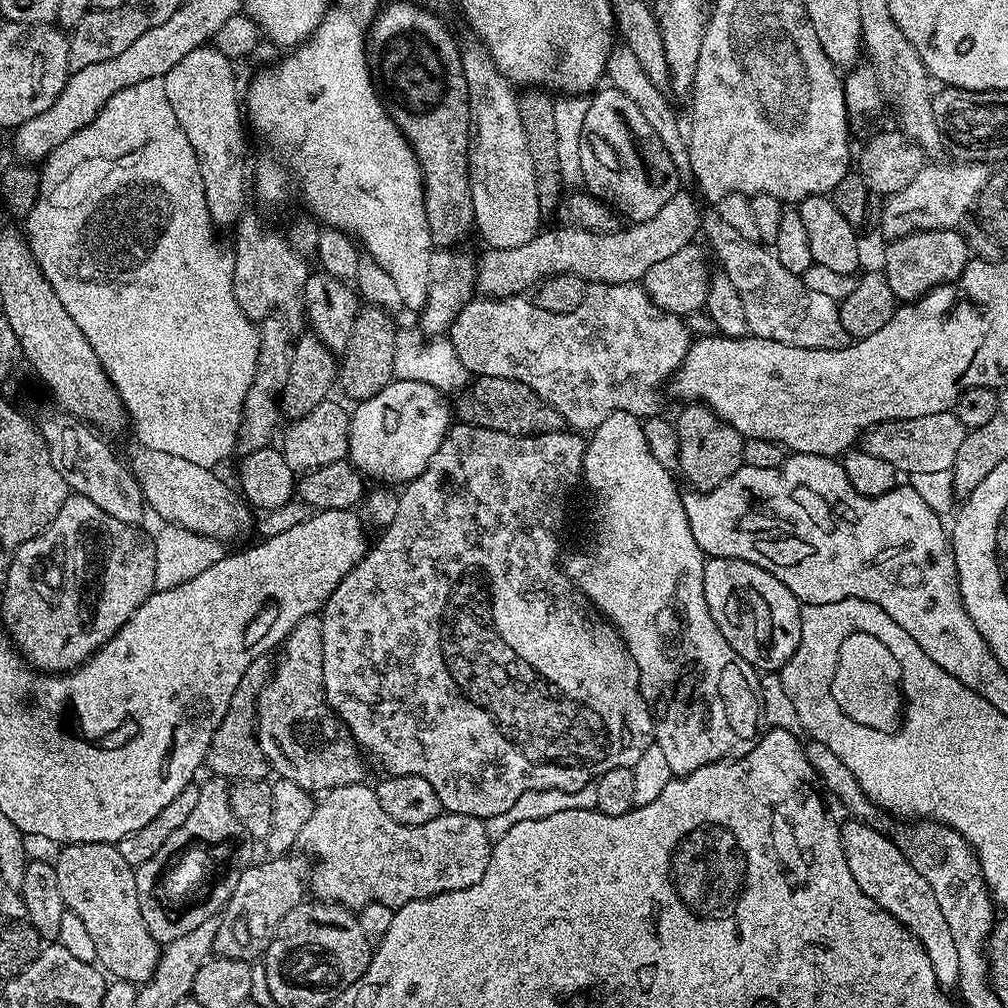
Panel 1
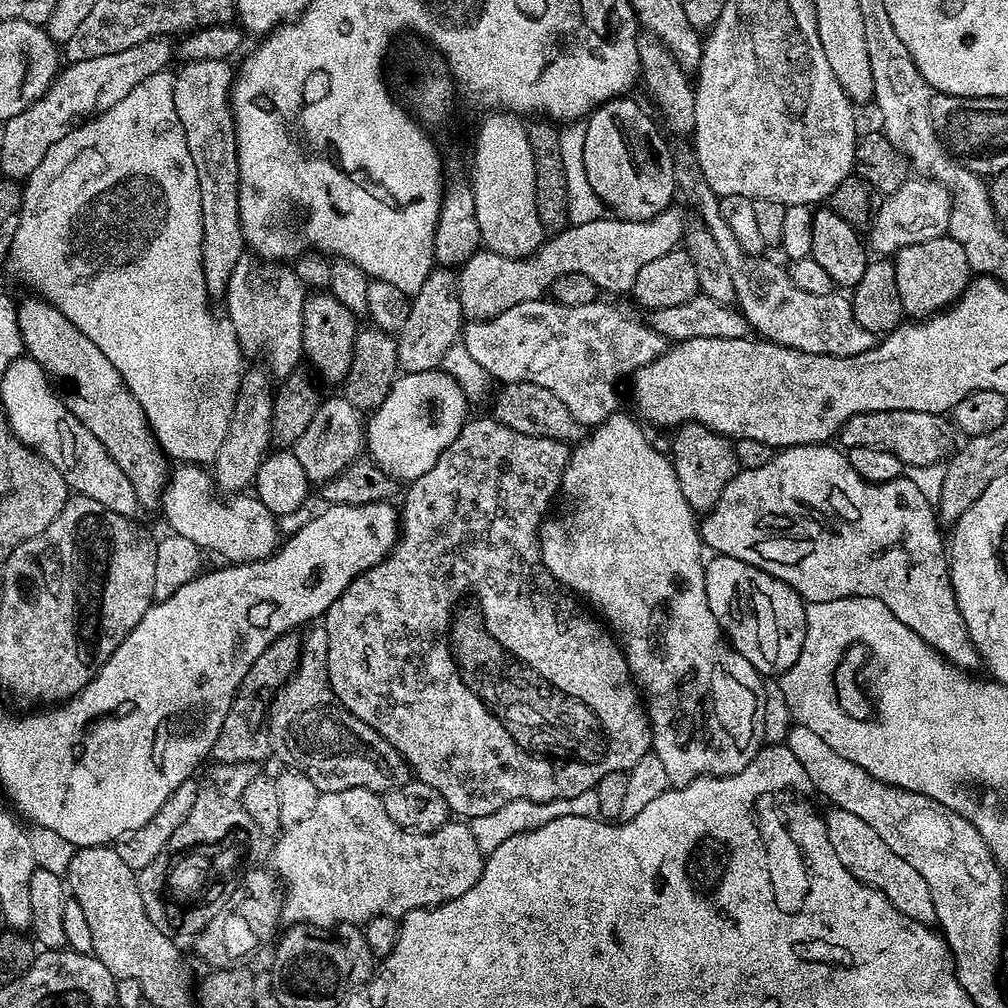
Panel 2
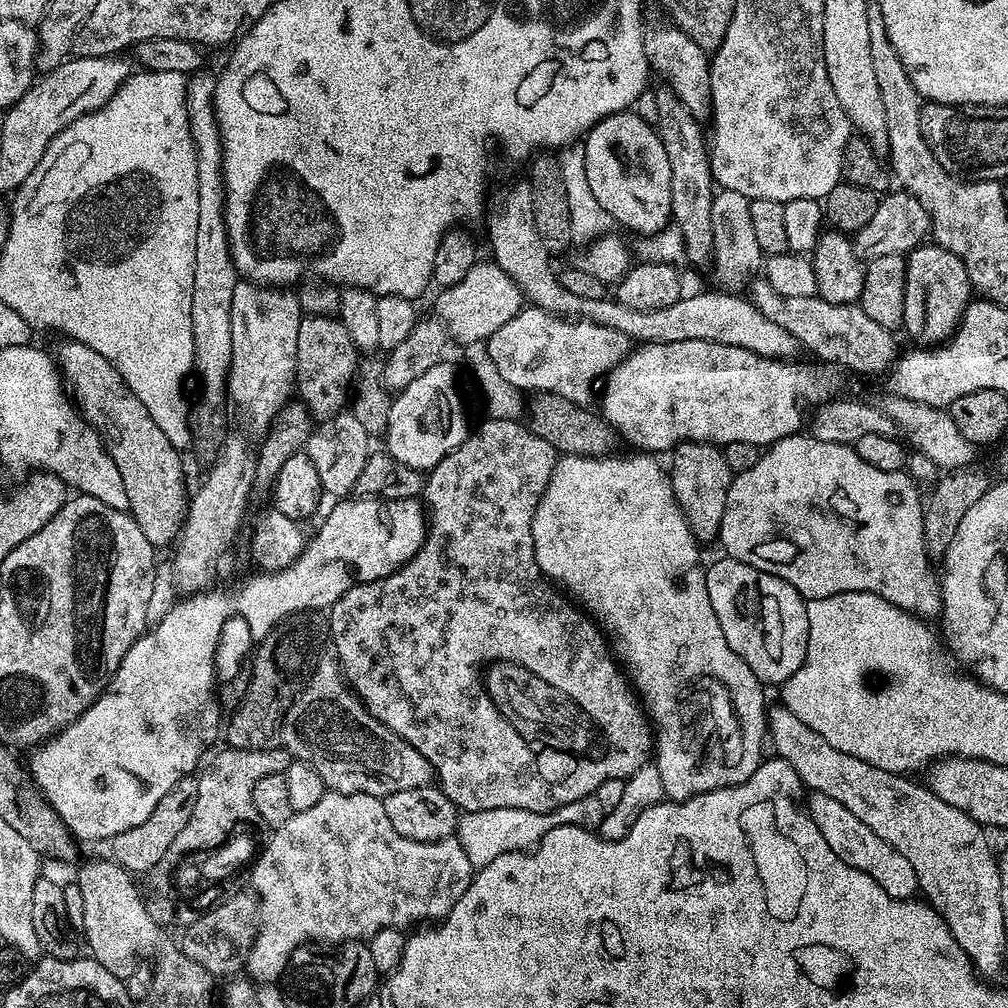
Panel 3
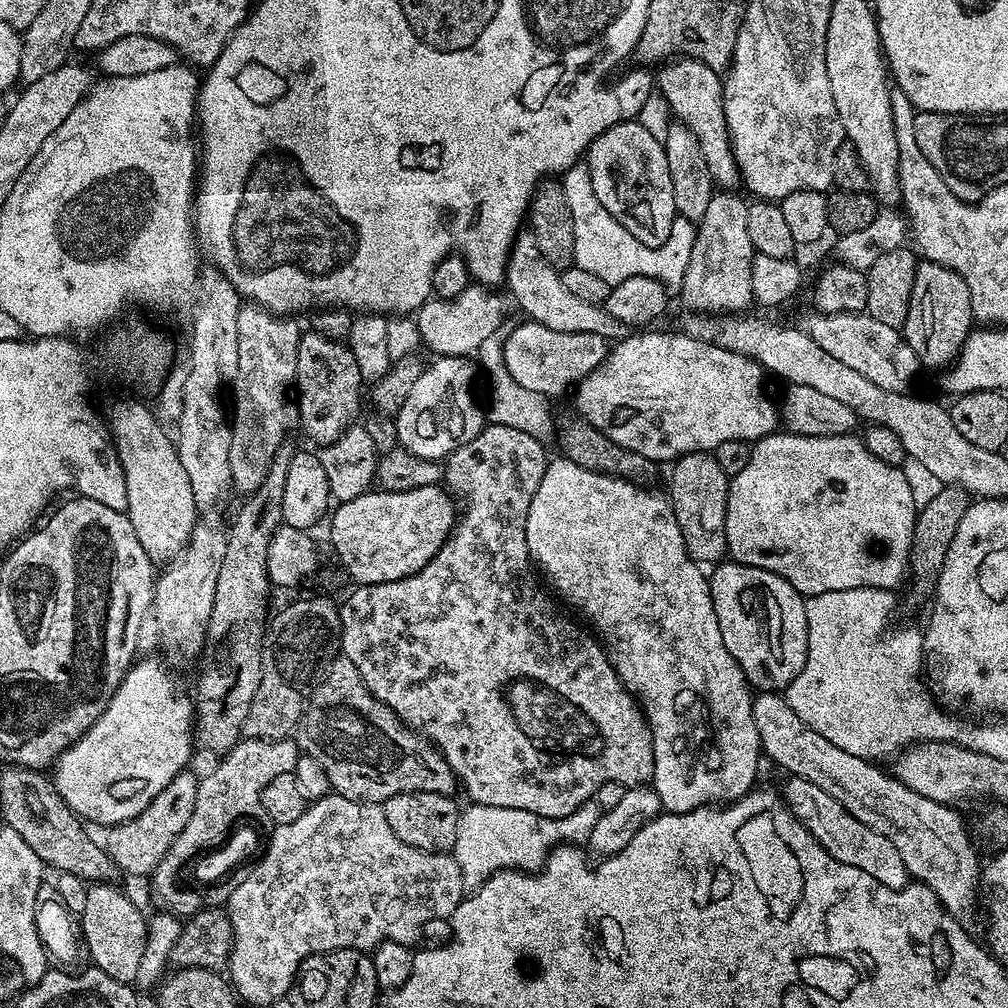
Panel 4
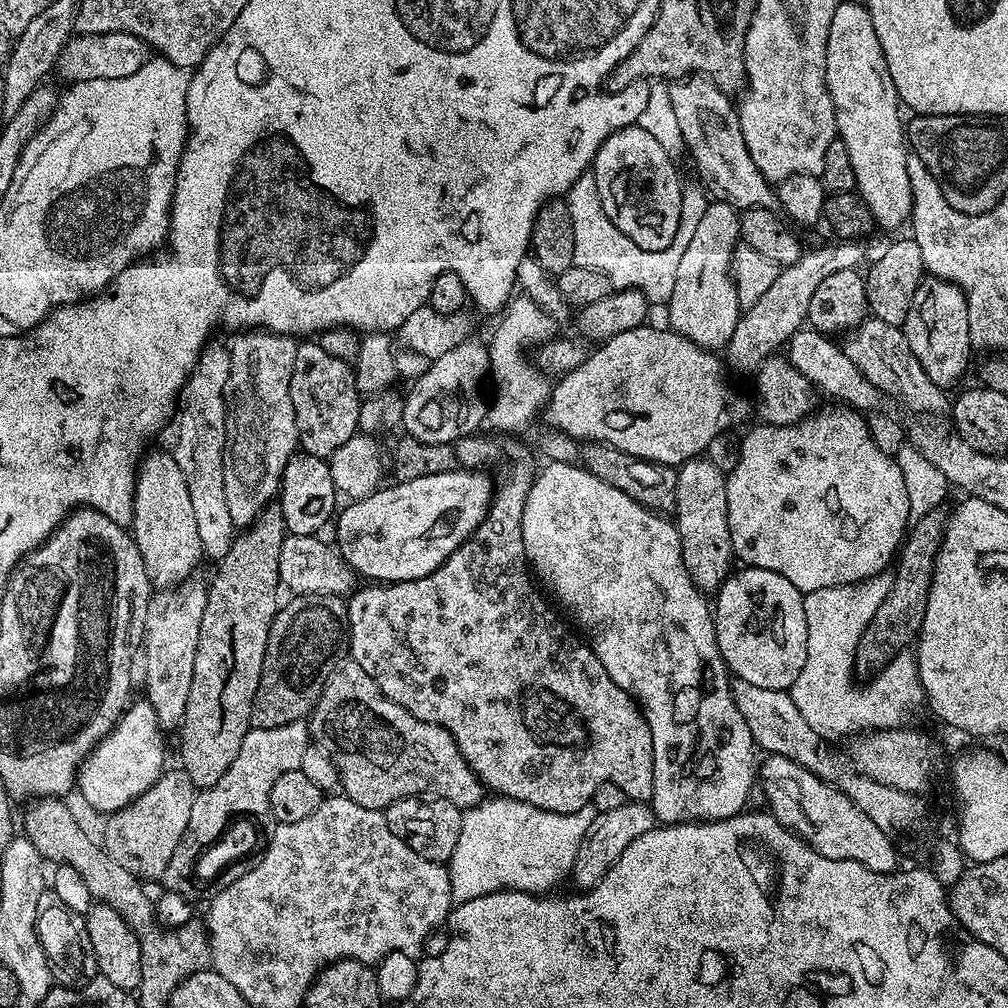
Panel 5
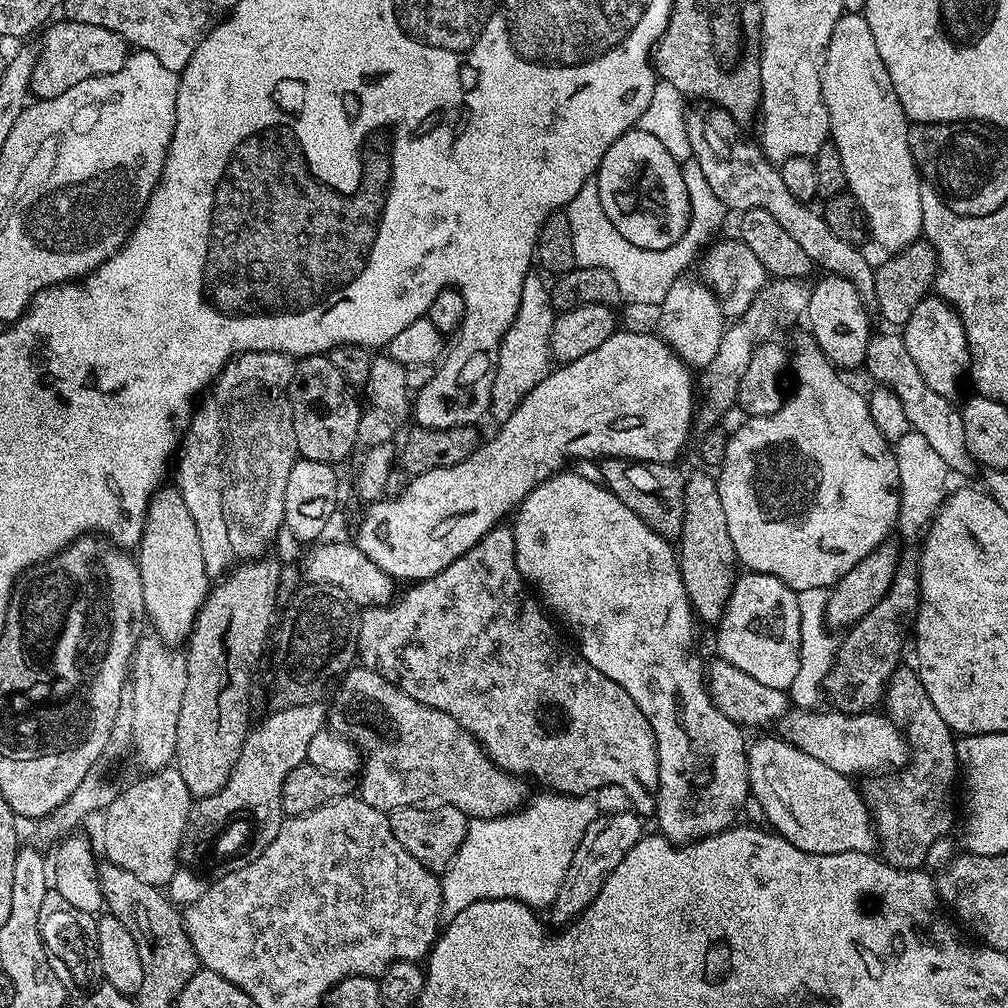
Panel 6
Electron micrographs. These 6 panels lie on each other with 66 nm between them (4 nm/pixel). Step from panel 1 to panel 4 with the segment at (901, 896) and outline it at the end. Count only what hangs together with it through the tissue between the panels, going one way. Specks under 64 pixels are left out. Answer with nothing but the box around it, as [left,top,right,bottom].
[782,776,910,888]

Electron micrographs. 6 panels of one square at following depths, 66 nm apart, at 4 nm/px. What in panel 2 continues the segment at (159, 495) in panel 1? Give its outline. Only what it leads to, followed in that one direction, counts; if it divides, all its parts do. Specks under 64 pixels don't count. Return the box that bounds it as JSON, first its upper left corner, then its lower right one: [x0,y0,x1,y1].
[160,463,282,564]

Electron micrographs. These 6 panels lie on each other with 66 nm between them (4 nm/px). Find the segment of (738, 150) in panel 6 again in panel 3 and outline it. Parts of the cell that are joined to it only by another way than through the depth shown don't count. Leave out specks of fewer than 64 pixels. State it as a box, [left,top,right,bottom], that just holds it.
[644,22,712,122]

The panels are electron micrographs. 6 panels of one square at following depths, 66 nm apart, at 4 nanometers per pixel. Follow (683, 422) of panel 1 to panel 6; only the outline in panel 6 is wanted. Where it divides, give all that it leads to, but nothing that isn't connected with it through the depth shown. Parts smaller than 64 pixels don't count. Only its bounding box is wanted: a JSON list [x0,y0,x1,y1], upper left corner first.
[678,472,738,625]

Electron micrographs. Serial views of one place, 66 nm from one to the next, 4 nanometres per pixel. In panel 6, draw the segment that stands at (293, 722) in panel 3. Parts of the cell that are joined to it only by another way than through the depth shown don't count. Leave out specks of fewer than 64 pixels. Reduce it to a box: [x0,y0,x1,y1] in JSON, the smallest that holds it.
[330,666,529,820]

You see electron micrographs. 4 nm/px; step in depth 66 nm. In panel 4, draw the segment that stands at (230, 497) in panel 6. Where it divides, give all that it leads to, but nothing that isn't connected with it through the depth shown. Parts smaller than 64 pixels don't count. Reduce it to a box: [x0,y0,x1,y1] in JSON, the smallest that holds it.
[230,302,302,494]

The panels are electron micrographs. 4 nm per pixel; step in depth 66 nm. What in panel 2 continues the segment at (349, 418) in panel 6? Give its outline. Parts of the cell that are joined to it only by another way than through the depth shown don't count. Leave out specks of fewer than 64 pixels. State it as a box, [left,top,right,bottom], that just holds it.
[302,290,358,385]

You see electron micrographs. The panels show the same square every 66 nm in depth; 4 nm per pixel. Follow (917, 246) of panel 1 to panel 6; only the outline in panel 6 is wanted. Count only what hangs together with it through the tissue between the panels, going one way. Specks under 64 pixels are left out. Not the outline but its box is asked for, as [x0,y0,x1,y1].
[902,294,972,398]

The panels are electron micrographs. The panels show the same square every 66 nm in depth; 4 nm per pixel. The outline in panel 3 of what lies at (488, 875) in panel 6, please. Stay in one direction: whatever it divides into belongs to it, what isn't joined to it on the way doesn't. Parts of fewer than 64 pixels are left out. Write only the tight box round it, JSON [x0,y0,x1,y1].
[458,794,604,870]

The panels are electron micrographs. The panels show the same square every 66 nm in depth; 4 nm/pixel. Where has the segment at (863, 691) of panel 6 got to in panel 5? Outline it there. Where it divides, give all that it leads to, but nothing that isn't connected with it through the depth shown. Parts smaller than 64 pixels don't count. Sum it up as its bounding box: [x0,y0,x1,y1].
[856,507,949,670]

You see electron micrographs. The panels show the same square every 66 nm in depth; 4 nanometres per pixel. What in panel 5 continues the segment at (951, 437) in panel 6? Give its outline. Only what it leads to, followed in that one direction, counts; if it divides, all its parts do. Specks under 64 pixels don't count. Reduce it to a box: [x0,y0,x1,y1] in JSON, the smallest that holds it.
[842,317,951,417]

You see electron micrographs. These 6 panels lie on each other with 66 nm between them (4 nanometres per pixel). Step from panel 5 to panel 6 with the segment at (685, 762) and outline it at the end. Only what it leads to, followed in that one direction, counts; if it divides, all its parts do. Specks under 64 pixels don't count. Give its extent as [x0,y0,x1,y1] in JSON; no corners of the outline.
[511,470,749,844]

